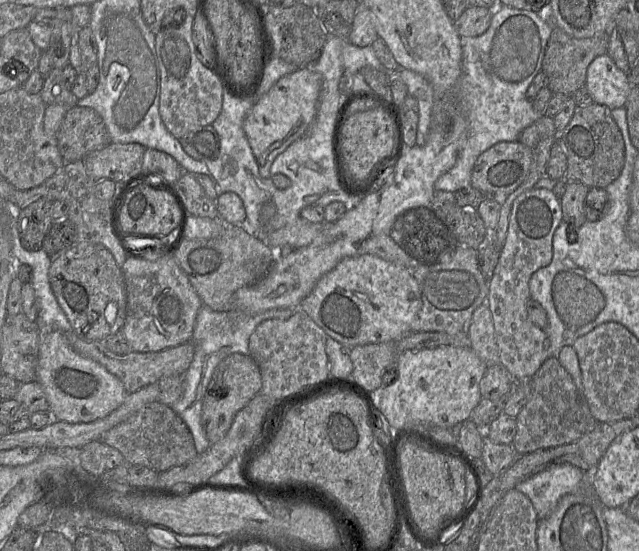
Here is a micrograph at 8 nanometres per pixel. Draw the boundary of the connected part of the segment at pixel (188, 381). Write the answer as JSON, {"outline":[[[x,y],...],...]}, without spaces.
{"outline":[[[207,305],[201,306],[190,340],[194,345],[195,354],[191,365],[184,374],[184,391],[180,399],[169,406],[189,428],[198,454],[205,452],[211,445],[204,433],[201,417],[205,391],[216,366],[231,354],[248,355],[249,338],[261,322],[268,319],[286,320],[294,314],[294,311],[295,309],[278,308],[257,314],[240,314],[236,310],[216,312]]]}

